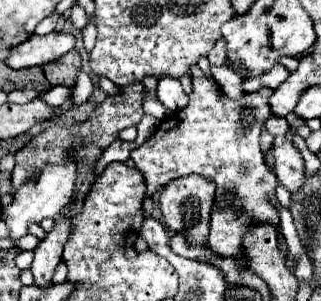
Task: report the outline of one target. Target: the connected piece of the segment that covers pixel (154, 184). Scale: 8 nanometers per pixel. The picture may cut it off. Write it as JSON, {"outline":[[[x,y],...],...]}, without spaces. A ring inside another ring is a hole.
{"outline":[[[198,65],[190,67],[190,81],[192,93],[190,103],[178,111],[178,117],[166,117],[158,129],[130,153],[130,159],[136,167],[144,173],[146,193],[152,197],[158,187],[164,187],[172,179],[182,175],[204,175],[216,183],[216,193],[222,195],[224,191],[236,193],[236,205],[226,211],[212,211],[210,219],[210,235],[208,245],[220,257],[232,257],[240,265],[246,265],[242,255],[242,237],[250,227],[252,219],[272,221],[274,225],[280,223],[278,211],[272,203],[268,203],[268,195],[276,191],[276,175],[266,167],[262,153],[260,153],[260,129],[264,121],[270,117],[268,97],[272,89],[260,89],[254,93],[246,93],[240,101],[230,99],[220,93],[216,81],[202,73]],[[238,207],[244,207],[246,213],[240,217],[236,213]]]}

